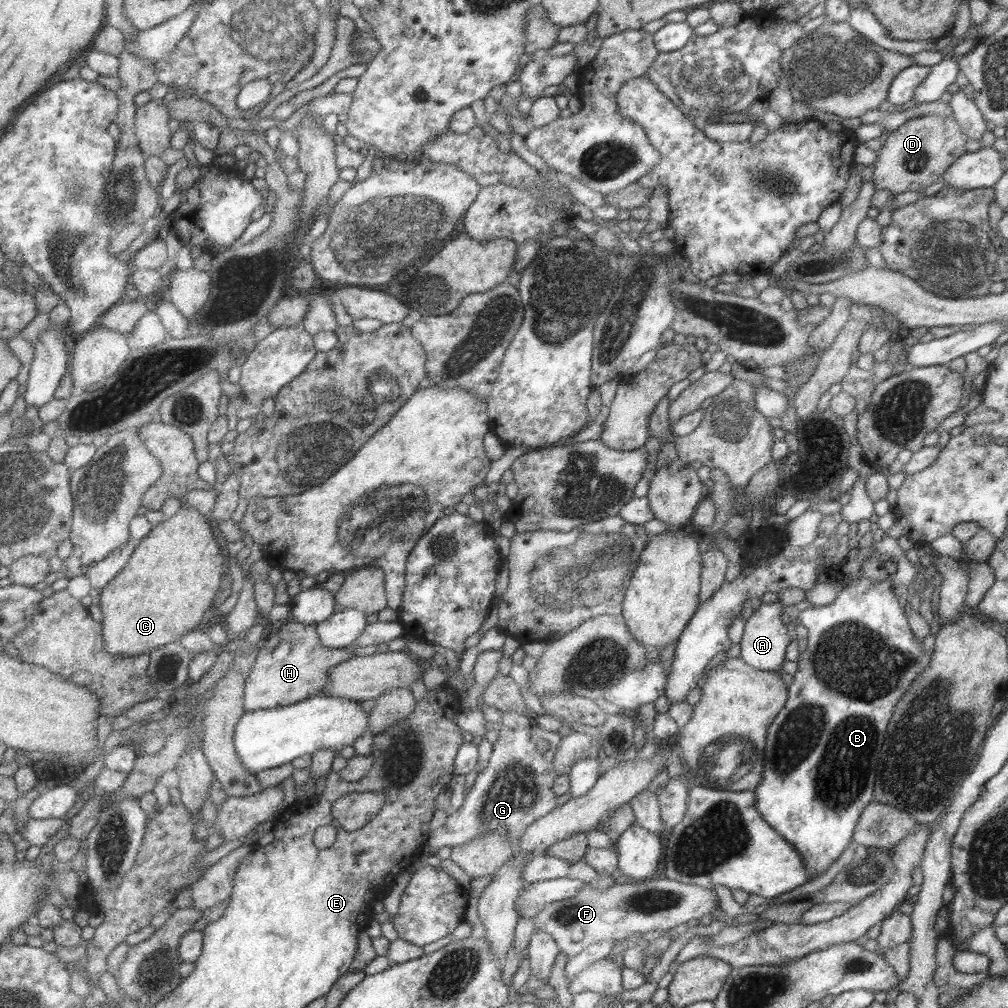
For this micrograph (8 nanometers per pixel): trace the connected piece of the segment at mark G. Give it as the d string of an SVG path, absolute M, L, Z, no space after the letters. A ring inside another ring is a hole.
M503 713L497 727L500 734L487 767L466 794L466 801L456 811L450 811L446 823L432 832L428 844L433 850L463 846L492 834L491 831L507 835L516 849L531 824L558 808L558 794L554 791L559 776L554 764L558 733L543 730L533 718L519 713ZM541 741L550 745L546 752L539 752Z

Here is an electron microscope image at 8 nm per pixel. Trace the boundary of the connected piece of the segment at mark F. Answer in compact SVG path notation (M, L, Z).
M665 877L643 879L642 881L618 880L603 890L596 883L581 885L573 896L548 904L533 918L520 917L517 931L517 952L522 954L528 948L535 929L546 930L559 945L567 959L577 956L591 944L603 940L623 941L631 934L651 931L668 931L678 924L701 918L718 906L713 890L696 884L685 884Z

